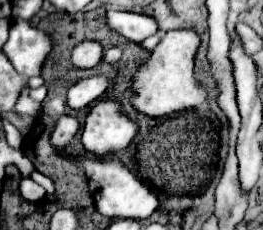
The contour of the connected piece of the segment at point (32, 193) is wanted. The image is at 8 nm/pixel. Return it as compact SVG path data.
M31 178L19 180L19 194L29 202L37 202L37 200L45 198L45 190L41 190L41 186L37 182L33 182Z

